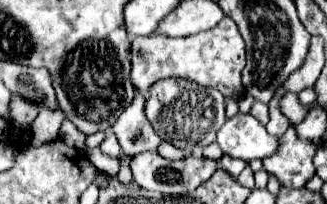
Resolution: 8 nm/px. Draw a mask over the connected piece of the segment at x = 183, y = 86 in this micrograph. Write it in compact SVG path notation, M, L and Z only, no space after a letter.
M169 78L151 86L145 114L161 140L171 142L185 152L193 152L195 146L207 146L215 142L217 130L225 124L225 98L213 88Z

